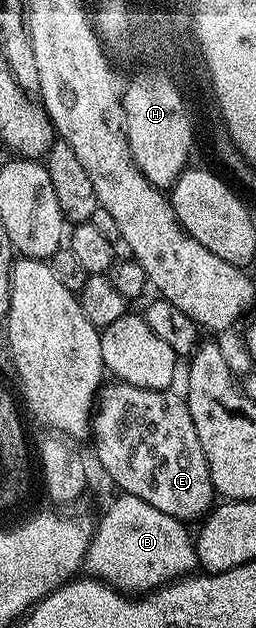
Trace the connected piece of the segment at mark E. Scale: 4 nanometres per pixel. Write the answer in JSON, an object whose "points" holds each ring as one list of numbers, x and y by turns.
{"points":[[114,380,113,385,106,384,102,388,96,402,93,420,91,422,91,442,93,441,93,449,97,452,97,461,101,464,101,469,118,485,122,494,129,494,138,499,143,499,144,502,151,504,158,511,163,511,164,514,173,516,176,520,184,523,191,523,195,520,204,518,206,514,213,509,215,505,215,490,211,483,211,475,207,467,207,459,203,455,203,447,199,447,199,435,195,435,195,423,191,419,191,411,187,407,184,396,180,392,165,390,149,390,143,387,135,387,128,385,127,382]]}

